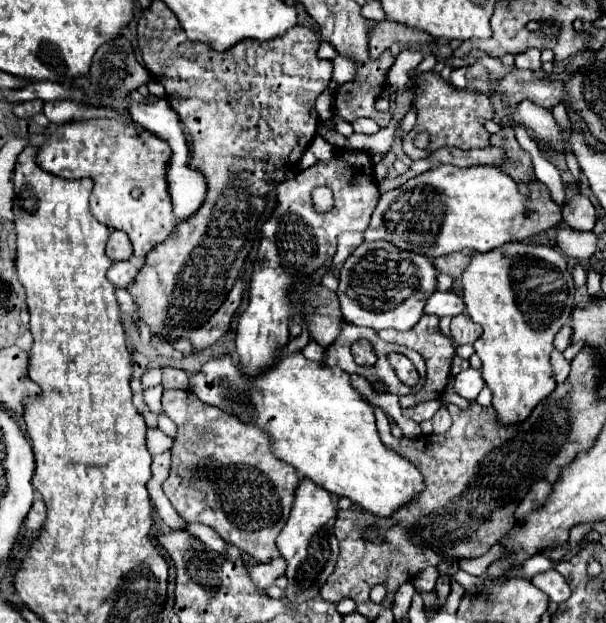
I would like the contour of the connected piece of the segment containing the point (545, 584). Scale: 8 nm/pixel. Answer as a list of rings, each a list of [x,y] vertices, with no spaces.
[[[548,570],[548,572],[536,574],[536,576],[532,578],[532,582],[534,582],[536,588],[540,588],[542,592],[546,592],[548,598],[550,598],[552,602],[556,602],[556,604],[566,602],[568,596],[570,596],[570,586],[568,586],[568,582],[566,582],[564,576],[562,576],[560,572],[556,572],[556,570]]]

